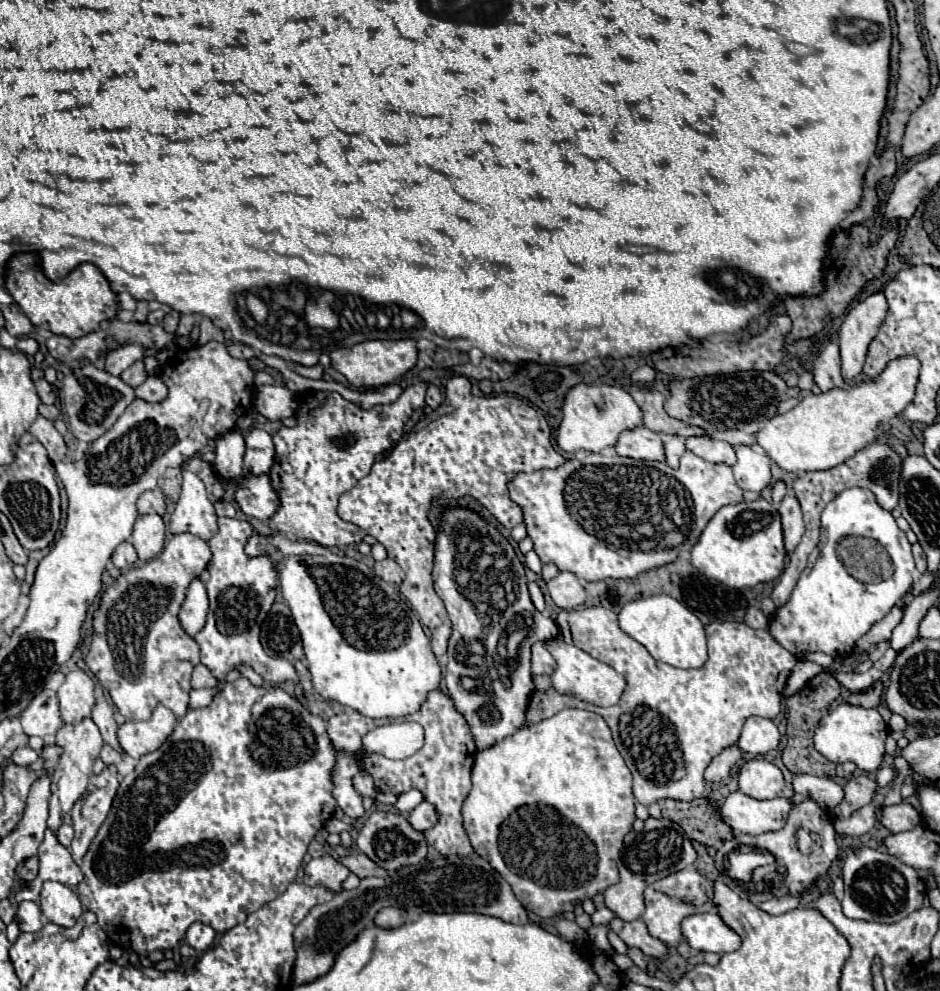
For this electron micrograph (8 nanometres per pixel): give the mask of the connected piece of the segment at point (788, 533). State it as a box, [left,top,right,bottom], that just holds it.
[780,496,804,554]

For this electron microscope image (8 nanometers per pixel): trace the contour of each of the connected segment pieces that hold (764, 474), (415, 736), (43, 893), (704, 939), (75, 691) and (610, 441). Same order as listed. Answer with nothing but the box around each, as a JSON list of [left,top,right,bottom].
[[732,446,772,492],[366,722,424,758],[40,882,82,928],[682,912,742,954],[58,670,94,724],[556,384,642,452]]

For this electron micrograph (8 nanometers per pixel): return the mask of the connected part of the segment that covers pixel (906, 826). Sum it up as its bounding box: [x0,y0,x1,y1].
[882,802,922,834]

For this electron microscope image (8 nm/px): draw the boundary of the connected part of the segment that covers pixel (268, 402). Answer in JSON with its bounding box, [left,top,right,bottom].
[254,386,296,420]

